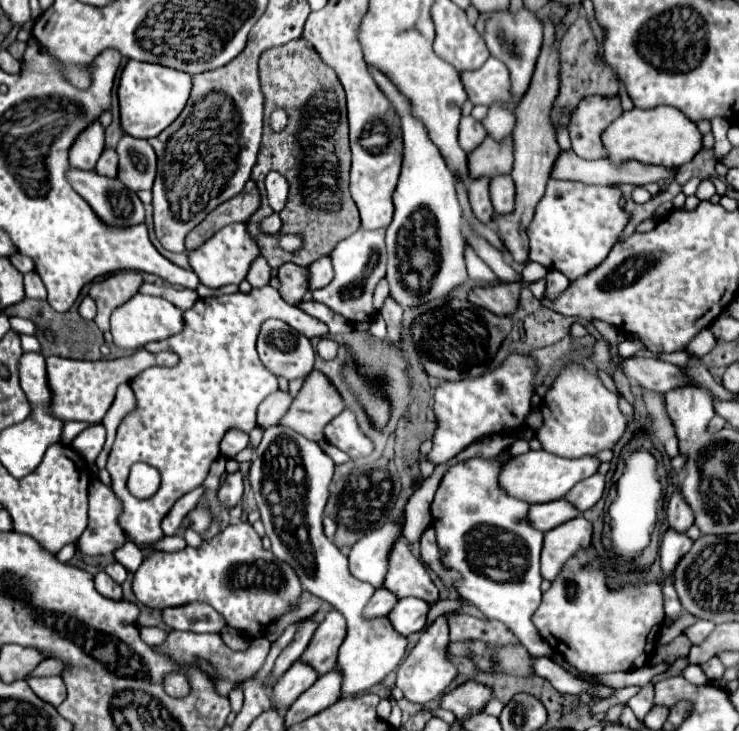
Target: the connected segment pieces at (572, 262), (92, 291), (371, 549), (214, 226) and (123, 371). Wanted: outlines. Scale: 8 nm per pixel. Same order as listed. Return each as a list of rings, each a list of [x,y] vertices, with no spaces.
[[[551,178],[545,196],[537,204],[533,222],[527,228],[531,240],[529,260],[539,262],[549,270],[559,270],[569,280],[575,280],[601,264],[629,220],[619,206],[619,198],[621,192],[611,186],[589,186],[583,182]]]
[[[125,270],[125,272],[115,272],[107,276],[105,280],[93,282],[89,288],[89,296],[97,304],[97,316],[95,324],[99,330],[109,330],[109,316],[111,312],[119,306],[125,304],[131,296],[139,292],[139,286],[143,284],[143,278],[135,270]]]
[[[391,520],[375,534],[365,534],[349,552],[349,570],[355,578],[367,580],[373,588],[381,588],[389,570],[389,554],[401,538],[403,520]]]
[[[247,182],[245,188],[241,190],[241,196],[235,196],[233,200],[227,200],[225,204],[217,206],[213,212],[209,212],[209,216],[197,224],[197,228],[193,228],[187,238],[185,238],[185,250],[191,252],[195,248],[199,248],[201,244],[205,244],[215,232],[219,232],[223,226],[227,224],[235,224],[235,222],[247,222],[249,216],[259,208],[259,190],[255,186],[255,182]]]
[[[145,348],[137,350],[131,356],[114,360],[85,361],[49,356],[47,358],[47,380],[52,400],[50,410],[56,418],[67,421],[101,422],[105,412],[109,410],[115,390],[121,382],[129,382],[139,372],[151,366],[173,366],[177,364],[177,356],[173,352],[151,354]]]

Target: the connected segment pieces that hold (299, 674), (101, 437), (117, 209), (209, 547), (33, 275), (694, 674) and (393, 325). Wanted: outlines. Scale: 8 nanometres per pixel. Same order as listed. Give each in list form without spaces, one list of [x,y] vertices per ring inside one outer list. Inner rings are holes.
[[[295,662],[279,680],[277,684],[273,686],[271,690],[271,702],[273,702],[273,708],[283,712],[287,710],[313,682],[317,680],[317,674],[301,664],[301,662]]]
[[[93,424],[93,426],[85,428],[85,430],[71,442],[73,450],[75,450],[79,456],[83,456],[89,464],[95,462],[95,458],[97,458],[97,454],[101,452],[103,444],[105,444],[105,428],[103,428],[103,424]]]
[[[69,166],[67,170],[67,180],[71,184],[73,190],[77,190],[77,194],[87,200],[87,204],[95,210],[95,214],[113,226],[133,226],[145,220],[145,210],[143,210],[143,202],[139,200],[139,196],[125,188],[125,184],[121,184],[119,178],[109,178],[109,176],[101,176],[95,170],[81,170],[75,166]]]
[[[237,522],[211,540],[203,540],[199,548],[185,546],[179,552],[153,552],[147,556],[135,572],[133,592],[139,602],[157,610],[205,602],[225,618],[229,628],[259,638],[269,624],[297,608],[303,586],[289,564],[263,548],[249,522]]]
[[[29,272],[24,274],[24,290],[25,294],[27,294],[27,298],[47,298],[47,290],[45,290],[45,286],[43,286],[43,282],[41,282],[41,278],[37,272]]]
[[[689,664],[685,668],[685,672],[683,672],[683,676],[687,678],[691,684],[695,684],[695,686],[701,686],[703,684],[708,683],[708,678],[705,675],[705,672],[701,670],[699,665]]]
[[[387,296],[385,302],[383,302],[383,308],[381,308],[381,316],[387,322],[389,340],[397,342],[401,338],[401,316],[403,316],[403,308],[399,306],[397,300],[393,300],[391,296]]]

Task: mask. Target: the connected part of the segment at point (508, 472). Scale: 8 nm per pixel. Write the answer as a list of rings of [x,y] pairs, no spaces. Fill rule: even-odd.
[[[529,450],[527,454],[515,456],[501,468],[499,474],[499,486],[505,490],[507,496],[523,500],[527,504],[543,504],[551,500],[563,498],[577,482],[589,478],[597,472],[597,458],[583,456],[583,458],[561,458],[557,454],[545,452],[545,450]]]

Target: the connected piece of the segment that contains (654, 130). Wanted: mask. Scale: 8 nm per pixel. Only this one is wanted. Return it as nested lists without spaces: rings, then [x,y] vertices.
[[[659,106],[653,110],[627,110],[601,134],[603,148],[607,150],[605,158],[609,158],[609,162],[615,166],[625,164],[625,160],[637,160],[641,164],[679,168],[701,150],[701,140],[703,136],[697,126],[671,106]]]

